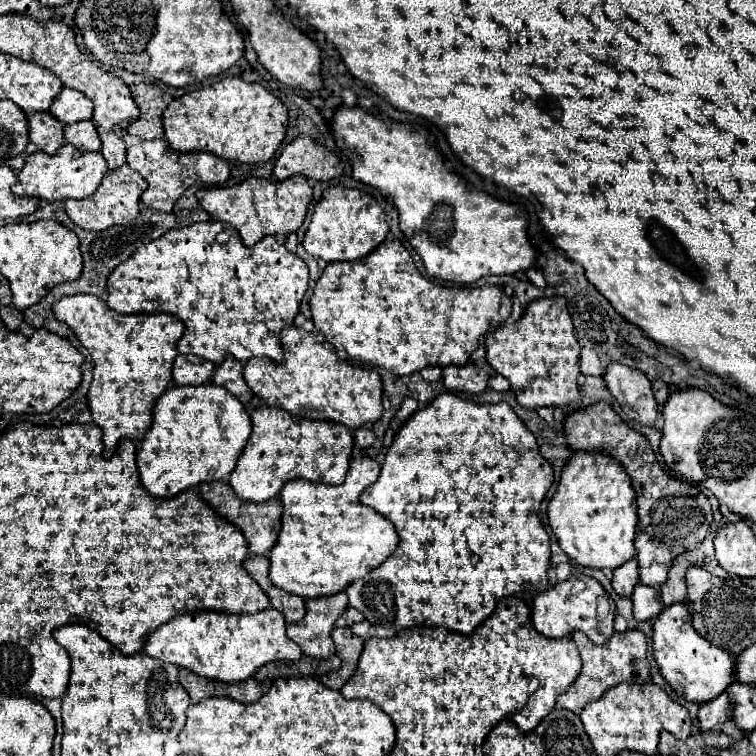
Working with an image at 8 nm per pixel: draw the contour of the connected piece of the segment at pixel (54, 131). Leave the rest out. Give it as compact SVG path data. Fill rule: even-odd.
M32 113L28 117L30 141L44 153L54 155L64 145L64 125L50 113Z

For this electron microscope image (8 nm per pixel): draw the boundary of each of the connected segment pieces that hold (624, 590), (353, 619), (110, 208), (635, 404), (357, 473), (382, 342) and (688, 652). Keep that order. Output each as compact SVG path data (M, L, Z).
M630 559L628 563L624 563L622 567L618 567L614 571L612 587L620 597L630 597L638 583L640 583L640 573L638 573L638 561L636 559Z
M348 607L348 609L346 609L346 613L344 613L344 615L340 615L340 619L336 621L336 627L350 627L350 625L354 625L354 623L362 621L362 619L364 619L364 615L362 615L360 611L356 611L356 609Z
M122 165L118 169L112 169L104 175L100 187L86 199L66 199L66 213L68 217L82 229L86 231L104 231L108 227L114 225L124 225L130 223L134 217L138 217L140 213L140 195L146 189L146 181L140 177L140 173L136 173L134 169L130 169L128 165Z
M610 363L604 381L612 397L632 421L640 425L654 425L658 417L658 403L654 399L652 385L642 371Z
M360 457L350 463L346 481L338 487L312 481L288 481L280 491L284 505L282 529L270 551L270 581L286 593L314 599L344 591L352 581L382 565L396 549L394 525L364 507L358 497L364 487L378 479L376 459Z
M394 239L380 243L362 259L328 263L314 287L310 311L316 331L320 331L336 349L346 351L352 359L362 363L384 367L394 375L410 375L430 365L464 365L478 347L480 337L510 317L512 299L496 285L444 287L424 279L418 273L408 249Z
M682 603L666 607L654 621L654 659L660 667L662 677L670 683L670 687L692 703L708 703L720 693L726 691L728 685L734 683L734 657L700 637L692 627L692 615L688 607Z

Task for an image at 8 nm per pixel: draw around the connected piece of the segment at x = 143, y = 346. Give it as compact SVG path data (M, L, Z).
M72 295L62 297L54 305L54 315L58 321L64 321L80 339L80 343L90 351L92 355L93 379L88 391L88 405L94 417L94 423L103 431L104 451L103 457L109 459L116 452L116 445L120 439L132 439L142 441L146 431L152 425L152 411L158 401L158 397L170 387L172 383L172 361L178 355L176 343L184 333L184 323L166 313L136 313L136 315L122 315L116 313L96 295Z

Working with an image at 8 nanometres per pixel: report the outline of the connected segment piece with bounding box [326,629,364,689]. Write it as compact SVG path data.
M334 629L332 631L332 639L334 639L334 645L336 645L336 655L340 657L342 661L342 667L330 675L326 675L330 687L334 689L340 689L356 671L358 667L358 659L360 659L360 653L364 649L364 641L354 635L350 629Z

